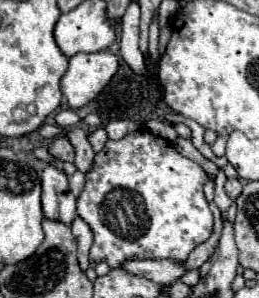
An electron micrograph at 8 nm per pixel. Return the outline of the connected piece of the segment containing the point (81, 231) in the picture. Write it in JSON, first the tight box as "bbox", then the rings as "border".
{"bbox":[72,219,94,271],"border":[[[74,219],[72,221],[72,233],[74,233],[74,239],[78,243],[78,261],[80,261],[80,267],[86,271],[88,269],[88,251],[94,243],[94,235],[90,231],[90,225],[84,221],[84,219]]]}

